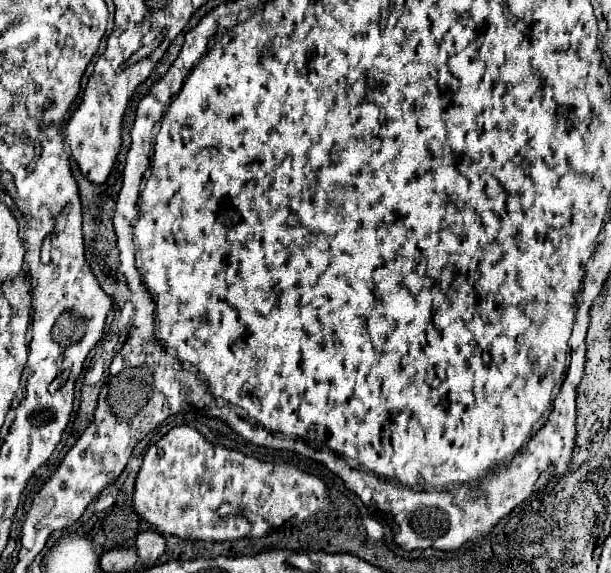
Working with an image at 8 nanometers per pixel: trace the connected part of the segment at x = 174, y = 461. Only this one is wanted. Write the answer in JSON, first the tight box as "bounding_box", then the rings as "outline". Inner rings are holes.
{"bounding_box":[132,426,330,542],"outline":[[[190,426],[172,428],[148,448],[136,476],[132,500],[136,513],[160,534],[217,542],[261,538],[290,518],[304,520],[320,512],[320,506],[330,506],[330,500],[326,500],[326,484],[318,476],[306,474],[290,464],[260,462],[242,452],[236,454],[232,449],[210,444]],[[254,498],[260,502],[260,516],[256,518],[244,512],[230,512],[228,516],[216,514],[222,502],[250,506]],[[214,528],[220,530],[220,534]]]}

